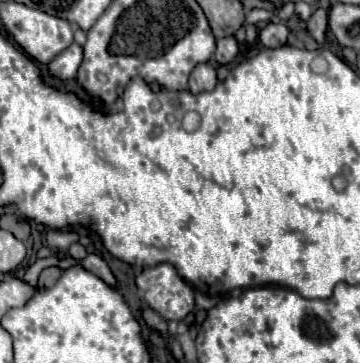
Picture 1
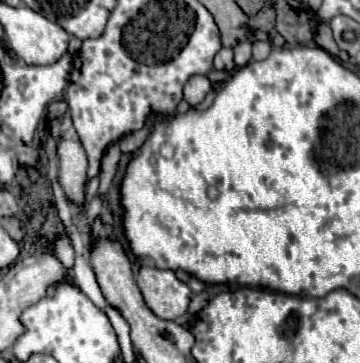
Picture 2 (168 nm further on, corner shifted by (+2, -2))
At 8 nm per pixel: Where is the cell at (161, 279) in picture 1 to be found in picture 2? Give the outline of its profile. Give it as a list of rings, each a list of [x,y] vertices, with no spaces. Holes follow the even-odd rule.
[[[142,266],[136,284],[146,306],[164,320],[176,320],[190,304],[190,288],[176,278],[172,270]]]

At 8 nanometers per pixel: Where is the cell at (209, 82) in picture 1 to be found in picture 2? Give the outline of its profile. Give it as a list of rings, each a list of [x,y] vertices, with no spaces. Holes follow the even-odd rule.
[[[192,76],[184,86],[184,100],[190,106],[198,106],[210,90],[212,90],[212,82],[208,80],[208,76]]]

